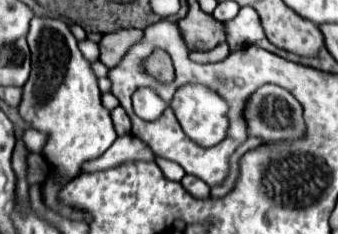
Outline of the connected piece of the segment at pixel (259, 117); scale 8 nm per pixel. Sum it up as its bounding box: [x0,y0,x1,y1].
[210,84,306,198]

